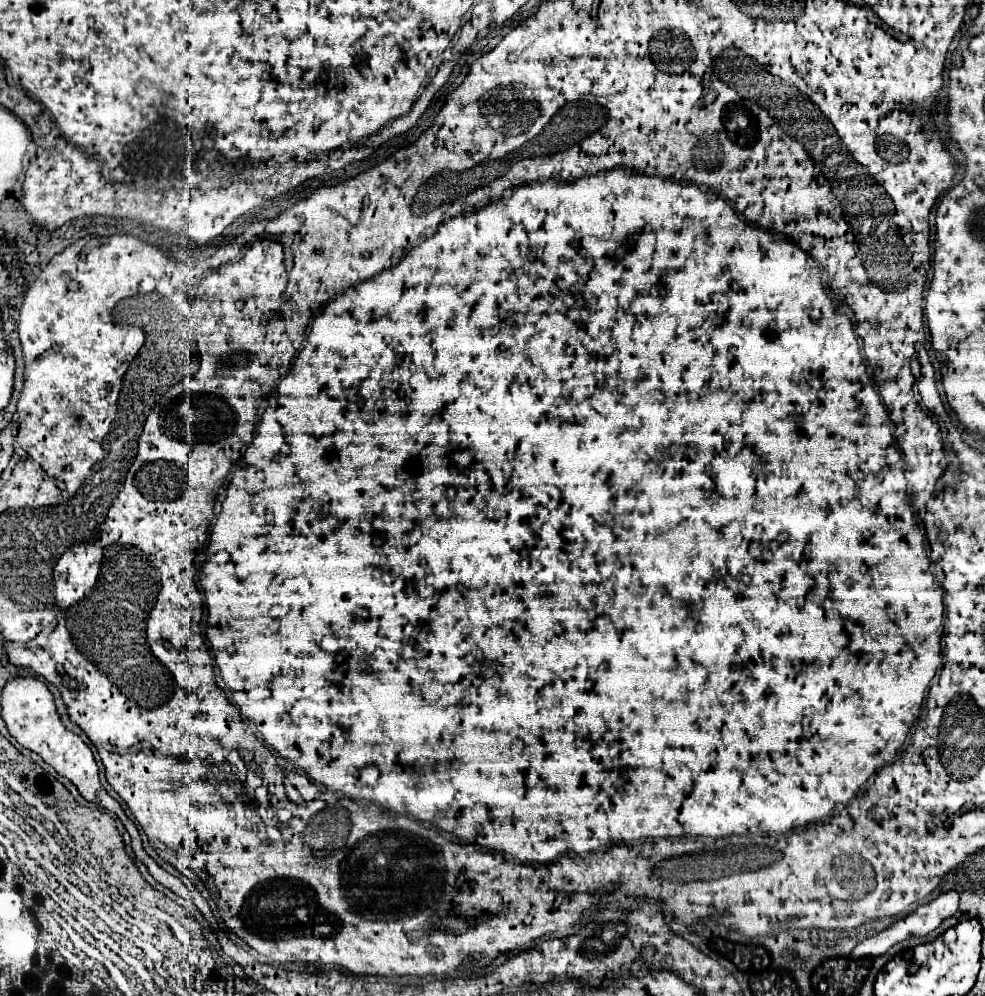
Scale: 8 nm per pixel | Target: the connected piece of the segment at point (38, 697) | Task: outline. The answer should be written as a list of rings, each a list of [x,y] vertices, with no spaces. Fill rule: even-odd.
[[[26,676],[26,678],[14,678],[10,682],[6,682],[6,686],[2,688],[2,718],[8,726],[8,732],[16,738],[18,744],[22,744],[24,748],[40,754],[44,758],[44,762],[48,762],[60,776],[68,778],[76,788],[78,792],[88,800],[88,802],[94,802],[102,808],[108,808],[110,812],[114,812],[120,822],[126,826],[130,838],[132,838],[132,850],[134,850],[134,856],[148,868],[148,872],[168,890],[172,890],[174,894],[190,900],[190,890],[186,888],[186,884],[168,874],[166,870],[162,870],[142,848],[142,840],[140,840],[140,832],[136,828],[136,824],[124,814],[122,806],[112,798],[108,796],[108,792],[102,788],[100,784],[100,778],[98,778],[98,766],[96,766],[96,760],[92,756],[92,750],[86,746],[86,742],[76,736],[74,732],[66,730],[64,724],[60,722],[60,716],[56,712],[56,706],[54,706],[54,698],[52,698],[52,692],[46,688],[44,682],[32,678],[32,676]]]

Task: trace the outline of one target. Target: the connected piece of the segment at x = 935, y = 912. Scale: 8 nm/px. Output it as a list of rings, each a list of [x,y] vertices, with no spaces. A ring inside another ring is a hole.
[[[948,890],[948,892],[942,892],[936,900],[922,904],[916,912],[894,922],[890,928],[886,928],[880,934],[882,948],[890,948],[892,944],[906,940],[910,934],[916,934],[916,936],[930,934],[940,926],[942,920],[950,918],[958,910],[958,900],[960,900],[960,892]]]

